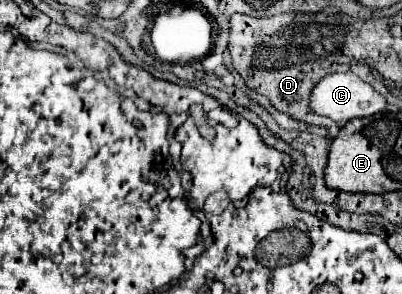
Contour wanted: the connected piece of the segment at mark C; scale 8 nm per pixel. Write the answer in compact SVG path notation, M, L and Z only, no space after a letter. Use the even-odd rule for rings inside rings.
M332 73L326 75L314 89L312 89L312 97L310 97L310 107L318 113L318 115L326 115L332 117L336 123L344 123L350 121L354 117L370 117L374 113L384 111L386 107L386 99L366 81L362 81L358 75L354 73Z

